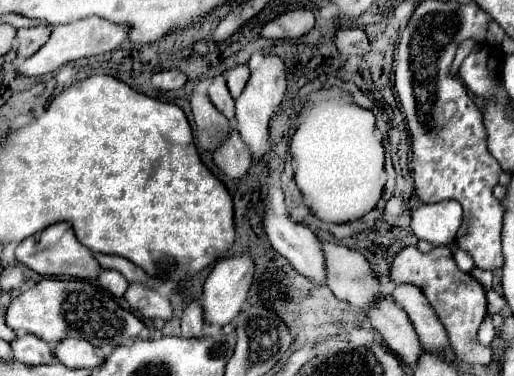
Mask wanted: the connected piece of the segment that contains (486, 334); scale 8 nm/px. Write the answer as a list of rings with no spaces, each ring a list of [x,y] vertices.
[[[486,316],[486,320],[484,320],[484,324],[480,326],[480,330],[478,330],[478,340],[480,340],[480,344],[484,342],[486,346],[490,346],[490,342],[494,340],[494,326],[492,326],[492,320]]]

